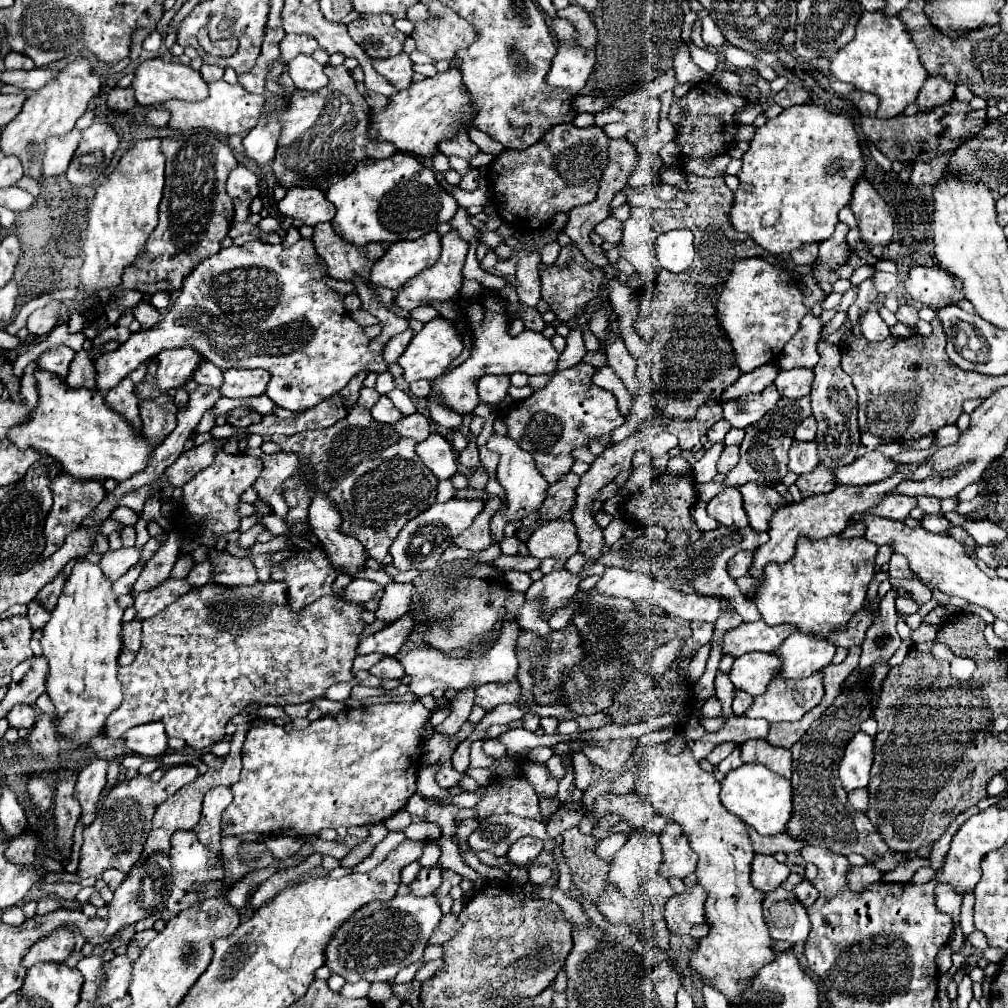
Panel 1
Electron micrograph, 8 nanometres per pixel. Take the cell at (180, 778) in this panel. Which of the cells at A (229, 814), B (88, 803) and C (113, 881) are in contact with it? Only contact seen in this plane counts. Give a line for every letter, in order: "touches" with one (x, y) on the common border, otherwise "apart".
A: apart
B: touches (93, 820)
C: touches (115, 868)

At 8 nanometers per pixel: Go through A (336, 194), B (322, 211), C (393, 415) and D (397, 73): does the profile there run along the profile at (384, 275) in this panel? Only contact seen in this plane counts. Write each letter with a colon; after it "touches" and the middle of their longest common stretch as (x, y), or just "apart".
A: touches (415, 239)
B: apart
C: apart
D: apart

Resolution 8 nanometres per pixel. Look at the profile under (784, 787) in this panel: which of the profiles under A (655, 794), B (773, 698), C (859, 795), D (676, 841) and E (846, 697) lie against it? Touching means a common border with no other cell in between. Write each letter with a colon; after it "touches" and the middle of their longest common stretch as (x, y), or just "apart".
A: touches (727, 808)
B: apart
C: apart
D: apart
E: touches (792, 804)

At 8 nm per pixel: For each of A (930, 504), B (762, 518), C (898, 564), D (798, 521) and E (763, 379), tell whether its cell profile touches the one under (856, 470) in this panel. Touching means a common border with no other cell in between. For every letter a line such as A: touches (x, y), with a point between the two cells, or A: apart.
A: apart
B: apart
C: apart
D: touches (867, 483)
E: apart

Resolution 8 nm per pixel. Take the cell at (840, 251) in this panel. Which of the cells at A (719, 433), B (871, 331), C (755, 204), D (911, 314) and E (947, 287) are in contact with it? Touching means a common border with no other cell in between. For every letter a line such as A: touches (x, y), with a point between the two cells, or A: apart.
A: apart
B: apart
C: touches (831, 233)
D: apart
E: apart

